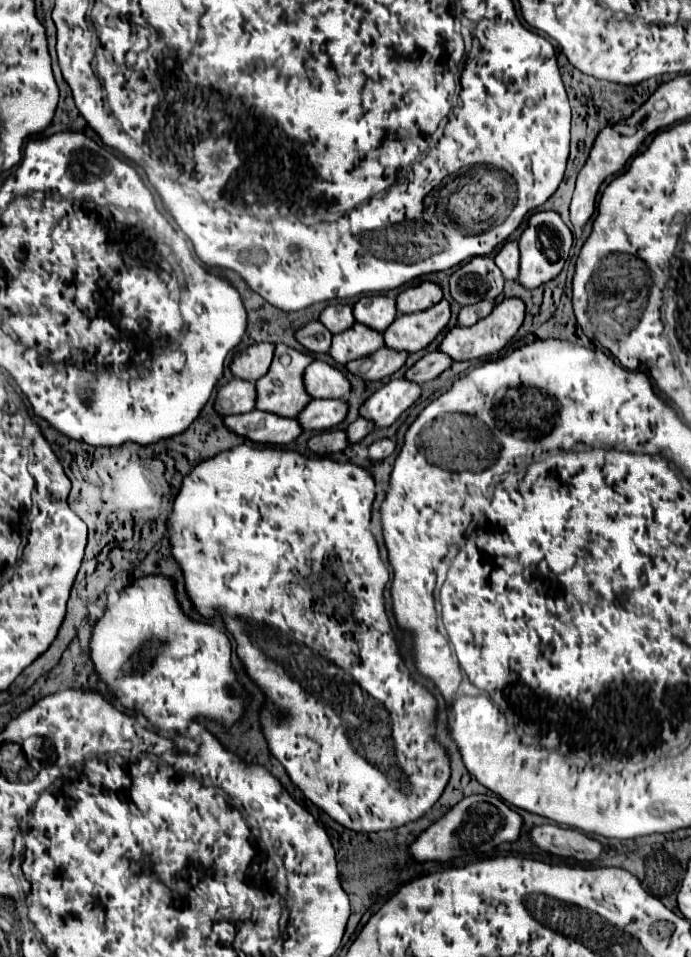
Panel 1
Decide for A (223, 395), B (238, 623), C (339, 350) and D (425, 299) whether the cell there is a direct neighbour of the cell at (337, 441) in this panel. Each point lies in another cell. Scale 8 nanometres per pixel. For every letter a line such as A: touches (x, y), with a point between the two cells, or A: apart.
A: apart
B: touches (316, 455)
C: apart
D: apart

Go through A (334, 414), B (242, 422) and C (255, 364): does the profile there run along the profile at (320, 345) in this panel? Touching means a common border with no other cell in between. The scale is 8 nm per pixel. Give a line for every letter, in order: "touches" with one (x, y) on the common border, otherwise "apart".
A: apart
B: apart
C: apart

